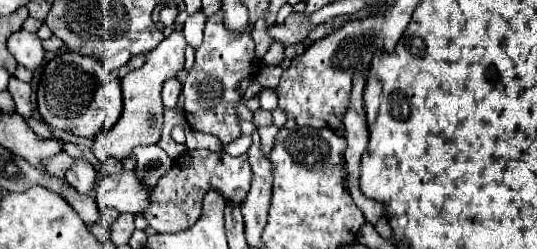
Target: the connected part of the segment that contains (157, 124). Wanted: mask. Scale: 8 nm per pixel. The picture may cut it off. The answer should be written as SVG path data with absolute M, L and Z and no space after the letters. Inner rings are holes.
M172 33L166 39L162 39L146 55L146 63L140 69L130 71L122 79L122 95L124 95L122 117L118 119L114 129L102 129L102 133L98 133L96 143L94 143L94 153L102 163L106 163L110 157L126 159L132 153L134 147L152 145L160 139L162 113L164 113L160 91L162 91L164 81L178 77L178 73L184 69L184 51L186 51L184 35L182 33Z

